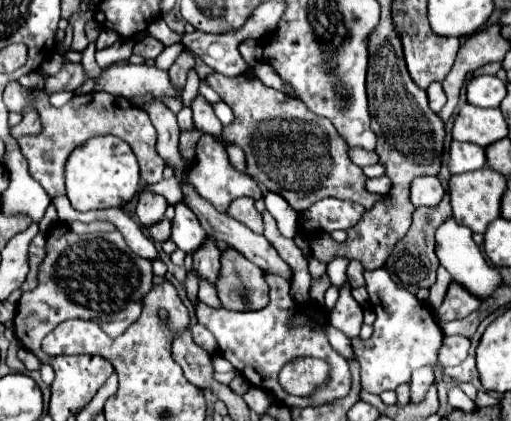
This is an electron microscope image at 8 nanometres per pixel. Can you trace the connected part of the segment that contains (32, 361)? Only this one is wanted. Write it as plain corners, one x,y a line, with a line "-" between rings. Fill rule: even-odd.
20,349
20,351
18,351
18,357
20,357
20,361
26,365
28,371
40,369
40,359
38,359
32,351
28,351
28,349

